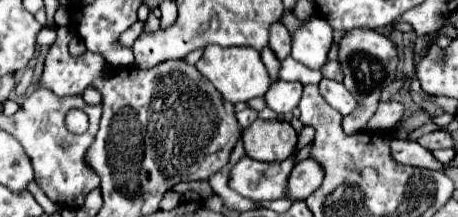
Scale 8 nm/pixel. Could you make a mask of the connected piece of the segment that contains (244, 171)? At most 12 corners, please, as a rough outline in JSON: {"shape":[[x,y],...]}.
{"shape":[[302,127],[296,151],[276,163],[244,155],[230,189],[254,201],[286,199],[296,153],[314,139]]}

